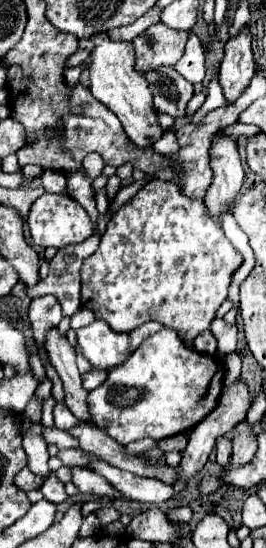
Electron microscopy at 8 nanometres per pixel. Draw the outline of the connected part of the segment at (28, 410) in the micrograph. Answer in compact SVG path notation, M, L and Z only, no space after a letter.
M32 396L28 406L26 406L24 411L32 420L33 423L41 422L42 407L36 396Z

